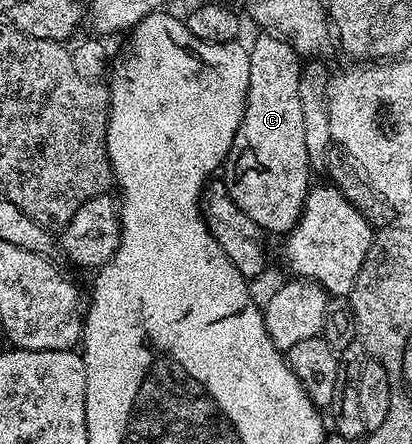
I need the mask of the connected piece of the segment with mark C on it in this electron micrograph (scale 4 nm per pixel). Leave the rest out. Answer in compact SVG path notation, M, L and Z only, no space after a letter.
M259 35L249 45L249 91L247 102L243 108L243 118L239 124L237 135L233 139L233 147L229 151L225 164L221 169L221 180L227 184L227 193L268 234L286 235L299 221L303 214L303 204L307 191L313 181L311 160L305 151L305 127L301 123L301 95L299 94L299 78L301 76L300 54L296 53L289 42L278 35Z

